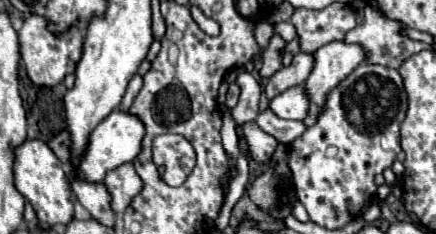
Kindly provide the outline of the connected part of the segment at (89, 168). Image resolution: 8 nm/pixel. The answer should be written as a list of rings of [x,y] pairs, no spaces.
[[[114,109],[90,135],[88,149],[86,149],[82,161],[76,169],[80,179],[84,179],[84,181],[104,181],[108,171],[116,169],[116,165],[132,161],[140,153],[142,137],[144,137],[144,125],[138,119],[138,115]]]

